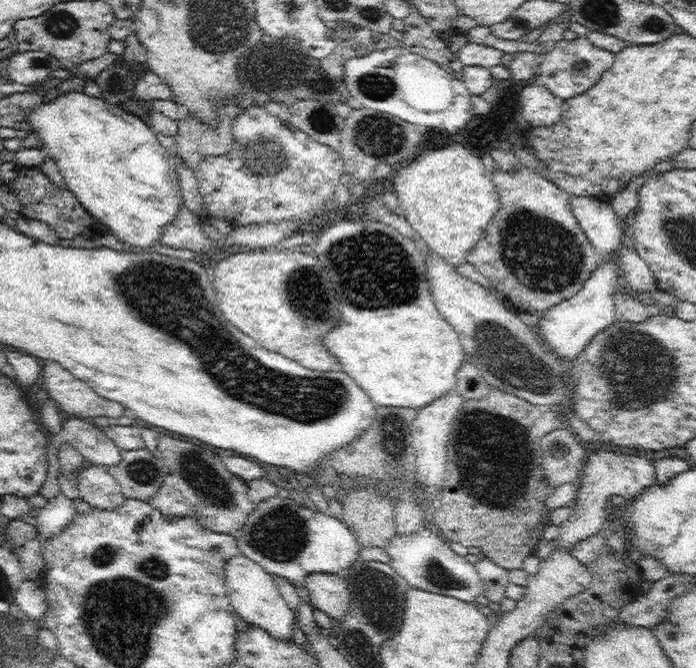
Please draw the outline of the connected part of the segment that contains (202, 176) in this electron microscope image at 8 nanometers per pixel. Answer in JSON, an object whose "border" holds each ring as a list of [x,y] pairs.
{"border":[[[248,106],[232,121],[232,150],[222,156],[206,156],[193,171],[205,203],[204,219],[224,218],[234,226],[282,223],[296,219],[304,223],[315,217],[331,213],[336,186],[345,172],[341,156],[333,148],[312,140],[308,134],[296,129],[290,122],[280,122],[270,116],[262,106]]]}

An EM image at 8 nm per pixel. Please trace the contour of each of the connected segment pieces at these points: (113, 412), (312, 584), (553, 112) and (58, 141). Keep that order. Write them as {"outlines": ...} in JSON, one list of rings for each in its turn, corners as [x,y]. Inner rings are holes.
{"outlines":[[[[54,360],[46,362],[46,366],[42,369],[41,380],[61,410],[79,416],[80,419],[88,420],[90,416],[120,418],[128,413],[123,404],[101,397],[83,380],[72,376]]],[[[316,572],[304,580],[308,600],[331,619],[343,621],[350,606],[351,598],[345,579],[336,574]]],[[[534,82],[521,92],[522,114],[528,127],[552,126],[561,118],[564,99],[554,96],[544,85]]],[[[71,91],[61,94],[54,102],[45,103],[36,106],[34,110],[30,110],[28,116],[26,116],[26,120],[23,121],[23,124],[24,123],[30,126],[28,132],[35,133],[35,136],[42,142],[42,147],[34,147],[26,151],[23,149],[16,151],[15,163],[19,167],[40,167],[46,158],[52,158],[60,169],[68,190],[75,195],[75,198],[81,203],[81,206],[90,216],[95,217],[96,226],[110,229],[110,233],[116,235],[116,238],[119,238],[121,242],[128,243],[132,246],[139,246],[147,250],[151,246],[154,246],[154,244],[158,244],[158,240],[162,238],[166,226],[172,224],[180,215],[181,208],[183,207],[182,192],[179,184],[180,179],[178,178],[178,173],[176,173],[176,166],[172,164],[170,158],[168,158],[169,151],[162,147],[162,144],[156,139],[156,135],[152,132],[149,124],[144,123],[140,117],[126,112],[120,105],[115,106],[106,103],[101,97],[92,97],[83,92]]]]}

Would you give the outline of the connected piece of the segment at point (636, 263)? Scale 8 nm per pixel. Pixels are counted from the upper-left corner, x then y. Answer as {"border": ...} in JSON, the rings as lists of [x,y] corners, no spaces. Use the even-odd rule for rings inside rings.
{"border":[[[620,247],[619,264],[624,270],[626,283],[625,289],[636,292],[654,292],[657,290],[657,282],[649,266],[644,263],[636,250],[632,248]]]}

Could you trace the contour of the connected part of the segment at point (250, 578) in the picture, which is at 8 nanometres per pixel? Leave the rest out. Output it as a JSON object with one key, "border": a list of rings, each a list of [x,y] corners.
{"border":[[[242,553],[236,554],[234,558],[228,560],[226,566],[226,594],[230,598],[232,606],[242,620],[251,626],[257,626],[272,635],[272,638],[278,640],[290,640],[294,632],[295,612],[292,612],[274,580],[272,575],[268,574],[259,564],[246,558]]]}

